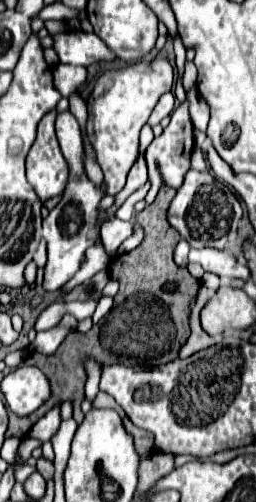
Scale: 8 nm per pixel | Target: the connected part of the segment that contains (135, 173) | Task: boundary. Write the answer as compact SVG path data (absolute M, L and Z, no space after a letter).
M140 154L137 158L136 162L130 169L130 173L127 175L126 184L124 188L116 195L116 201L114 201L114 205L110 207L112 211L116 211L120 205L122 205L122 201L125 201L132 191L136 191L140 185L144 185L148 180L148 172L146 161L143 154Z

